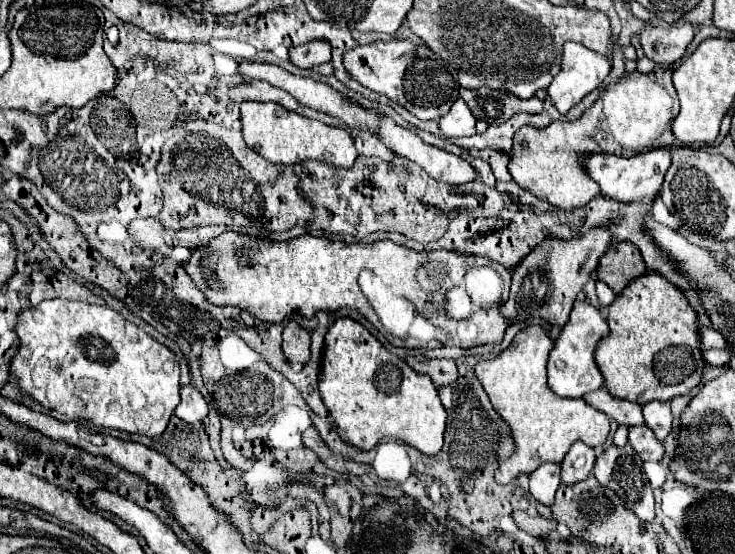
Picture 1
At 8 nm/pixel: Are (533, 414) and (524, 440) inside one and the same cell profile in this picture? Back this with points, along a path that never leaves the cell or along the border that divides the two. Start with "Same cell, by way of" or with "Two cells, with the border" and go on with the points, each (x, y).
Same cell, by way of (525, 427)

